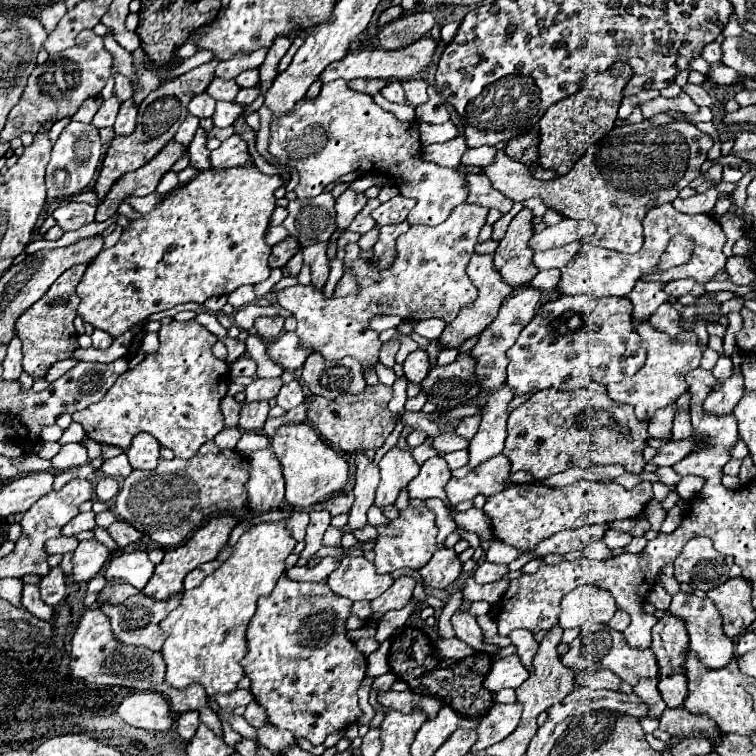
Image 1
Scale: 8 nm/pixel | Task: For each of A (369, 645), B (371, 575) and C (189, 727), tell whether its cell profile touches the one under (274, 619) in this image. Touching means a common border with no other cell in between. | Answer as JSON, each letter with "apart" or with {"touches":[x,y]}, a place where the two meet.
{"A":{"touches":[358,649]},"B":{"touches":[336,593]},"C":"apart"}

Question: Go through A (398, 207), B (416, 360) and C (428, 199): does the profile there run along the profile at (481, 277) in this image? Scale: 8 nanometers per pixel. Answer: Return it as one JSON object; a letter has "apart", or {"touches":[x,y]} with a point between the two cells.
{"A":"apart","B":"apart","C":"apart"}

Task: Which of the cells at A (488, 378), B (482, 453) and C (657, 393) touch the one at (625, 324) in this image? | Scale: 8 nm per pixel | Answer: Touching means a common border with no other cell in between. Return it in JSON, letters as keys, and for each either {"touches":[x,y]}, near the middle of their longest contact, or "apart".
{"A":{"touches":[515,342]},"B":{"touches":[511,387]},"C":{"touches":[646,351]}}

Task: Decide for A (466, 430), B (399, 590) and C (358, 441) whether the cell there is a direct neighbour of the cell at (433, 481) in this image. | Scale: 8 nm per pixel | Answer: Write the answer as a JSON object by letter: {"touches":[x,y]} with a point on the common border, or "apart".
{"A":"apart","B":"apart","C":"apart"}

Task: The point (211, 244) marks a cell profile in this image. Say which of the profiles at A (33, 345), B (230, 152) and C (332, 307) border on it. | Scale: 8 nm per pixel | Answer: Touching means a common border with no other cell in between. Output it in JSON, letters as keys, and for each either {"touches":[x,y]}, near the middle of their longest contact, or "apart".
{"A":{"touches":[77,292]},"B":{"touches":[228,168]},"C":"apart"}

